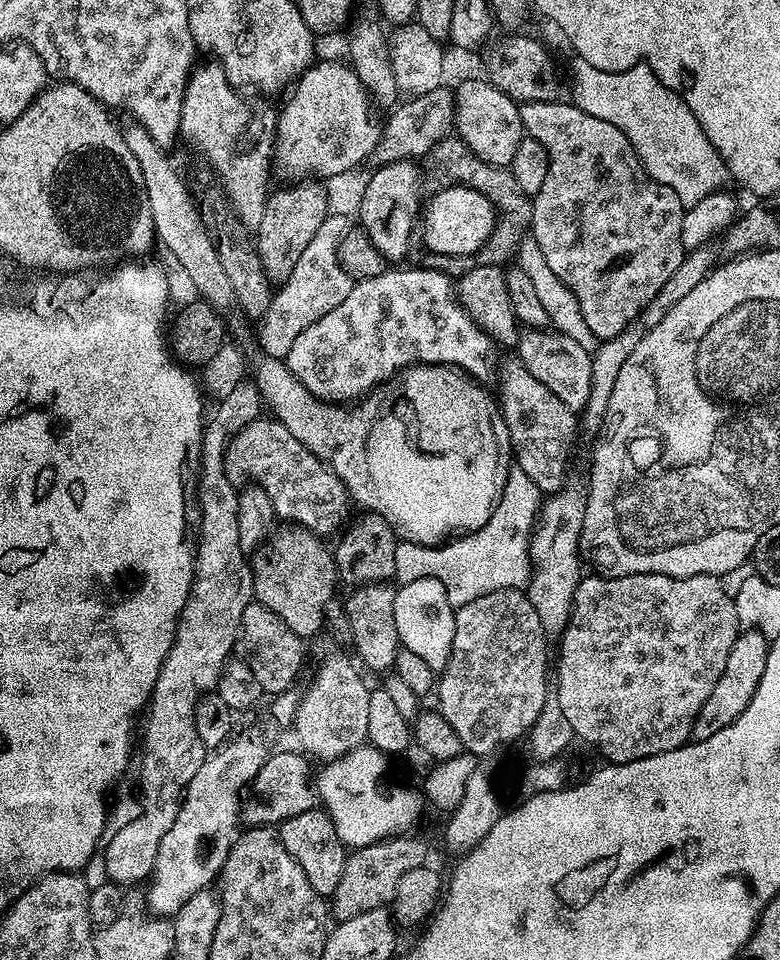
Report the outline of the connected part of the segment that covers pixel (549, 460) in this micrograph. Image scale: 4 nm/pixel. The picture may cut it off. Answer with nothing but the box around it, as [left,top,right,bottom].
[498,358,577,494]

